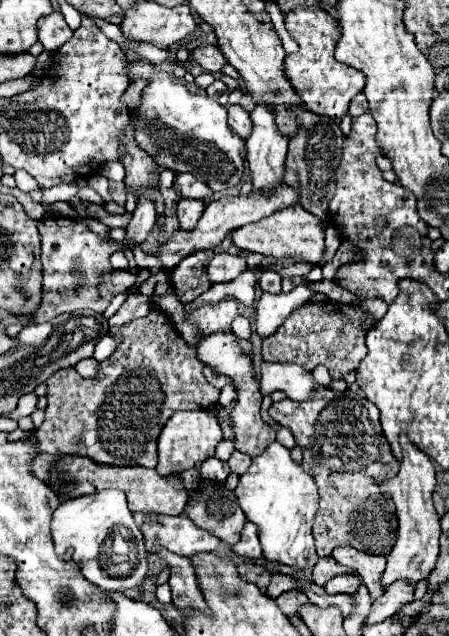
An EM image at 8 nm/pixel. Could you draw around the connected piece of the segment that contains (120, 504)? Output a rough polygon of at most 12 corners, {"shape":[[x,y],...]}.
{"shape":[[122,491],[64,501],[50,527],[58,555],[88,581],[126,591],[148,551]]}

